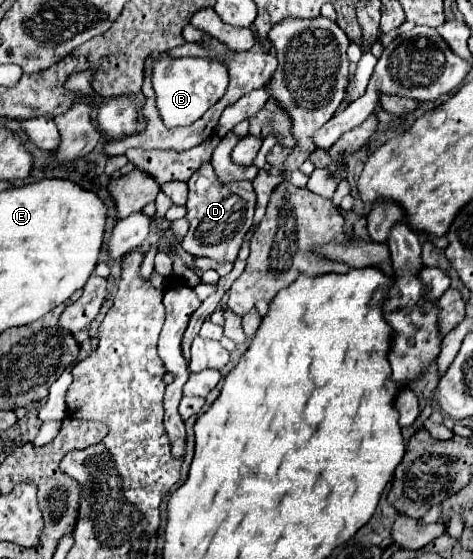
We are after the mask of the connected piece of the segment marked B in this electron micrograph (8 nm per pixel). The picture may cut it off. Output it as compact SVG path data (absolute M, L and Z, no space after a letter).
M162 53L154 63L152 85L164 125L182 127L198 121L224 95L228 87L228 71L224 65L208 57L170 57L168 53Z

